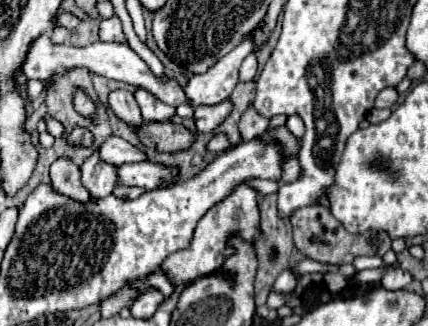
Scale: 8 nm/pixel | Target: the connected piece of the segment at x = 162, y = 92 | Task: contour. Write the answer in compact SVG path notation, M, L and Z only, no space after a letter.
M40 35L34 43L32 49L28 51L28 61L24 61L24 73L28 79L52 79L54 75L64 75L70 69L78 69L84 67L92 73L98 73L102 77L114 79L114 81L122 81L134 87L144 87L148 91L152 91L160 101L168 103L168 105L178 105L178 103L188 103L188 99L184 97L182 87L176 81L168 81L168 83L160 83L152 71L148 69L148 65L136 55L136 51L130 49L130 45L122 45L122 43L104 43L104 41L96 41L92 45L86 47L76 47L70 43L52 43L50 35Z

